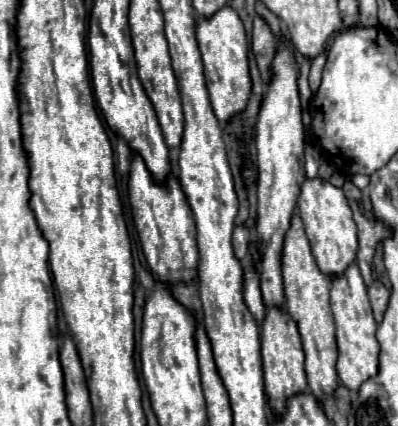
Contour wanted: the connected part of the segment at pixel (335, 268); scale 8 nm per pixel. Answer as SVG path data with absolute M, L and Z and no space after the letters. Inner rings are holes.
M320 177L306 179L302 183L302 193L298 197L298 209L304 221L306 235L312 245L312 255L318 263L318 269L328 277L342 275L354 263L356 253L358 253L358 229L356 229L356 223L352 219L352 209L342 189L334 187L332 183Z

